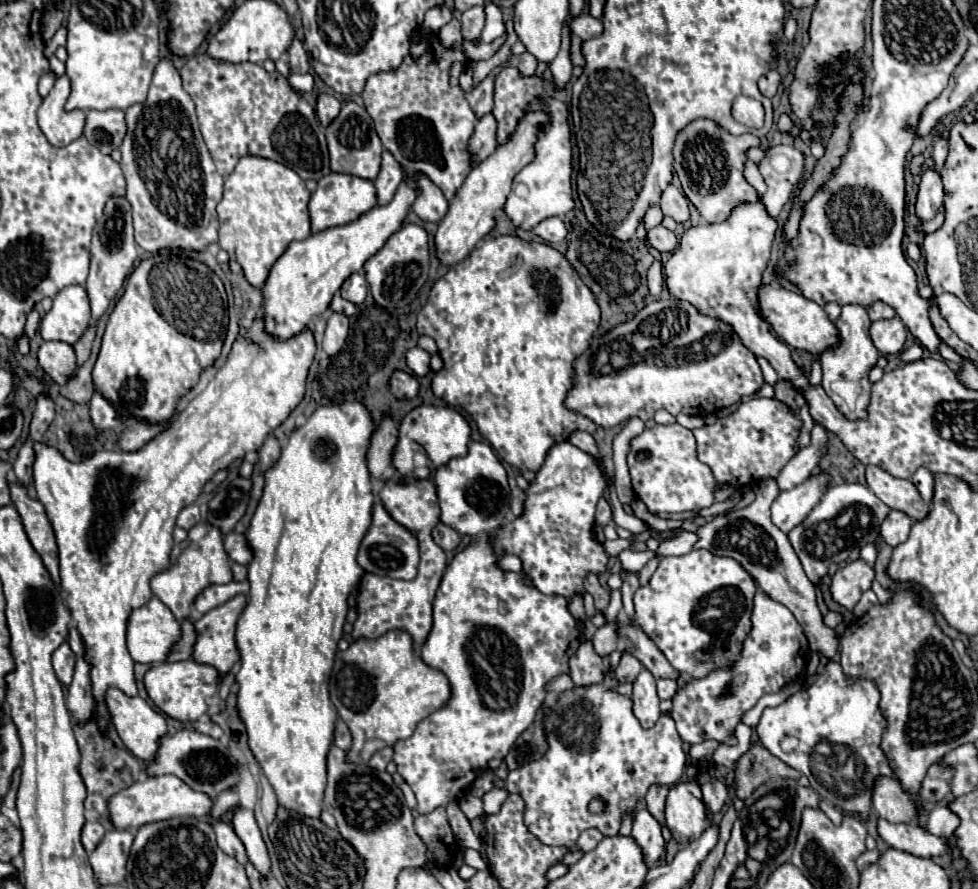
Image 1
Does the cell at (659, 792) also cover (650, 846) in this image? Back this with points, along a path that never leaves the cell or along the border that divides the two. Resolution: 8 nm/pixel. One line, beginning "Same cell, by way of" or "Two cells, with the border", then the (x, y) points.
Two cells, with the border (646, 809), (647, 811), (649, 811), (651, 815), (653, 815), (653, 817), (660, 824), (664, 826)

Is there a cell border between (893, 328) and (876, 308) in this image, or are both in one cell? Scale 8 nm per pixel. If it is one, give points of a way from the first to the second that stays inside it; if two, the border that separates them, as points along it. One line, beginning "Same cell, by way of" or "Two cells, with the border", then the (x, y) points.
Two cells, with the border (872, 322), (883, 319), (892, 319), (896, 316)

